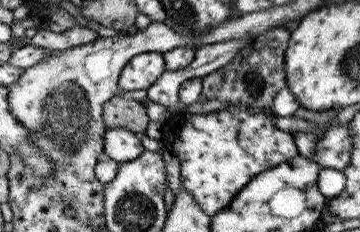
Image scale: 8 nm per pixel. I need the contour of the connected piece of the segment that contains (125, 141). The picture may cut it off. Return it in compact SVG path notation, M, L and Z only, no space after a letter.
M124 128L106 129L103 134L103 152L119 163L136 159L143 147L138 135Z

